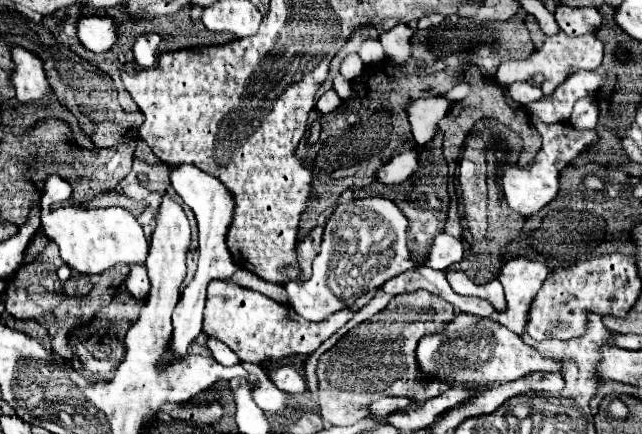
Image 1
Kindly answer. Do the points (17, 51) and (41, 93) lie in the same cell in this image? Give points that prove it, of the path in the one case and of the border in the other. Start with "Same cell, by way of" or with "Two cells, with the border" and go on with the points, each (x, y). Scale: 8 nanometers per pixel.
Same cell, by way of (24, 67)

